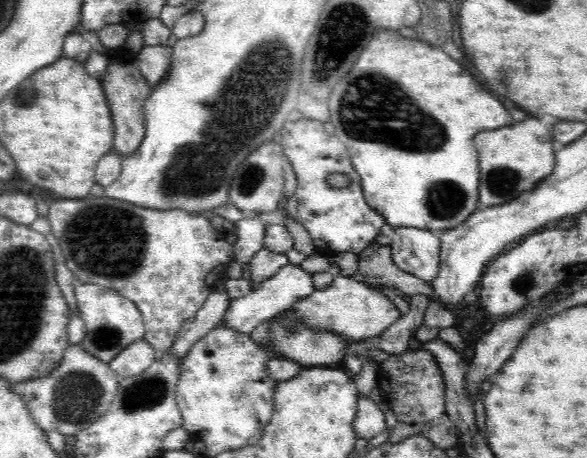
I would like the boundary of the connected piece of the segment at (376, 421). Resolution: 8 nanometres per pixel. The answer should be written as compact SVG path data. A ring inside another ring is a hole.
M359 394L354 418L352 428L358 438L372 439L387 429L382 405L376 404L368 395Z

